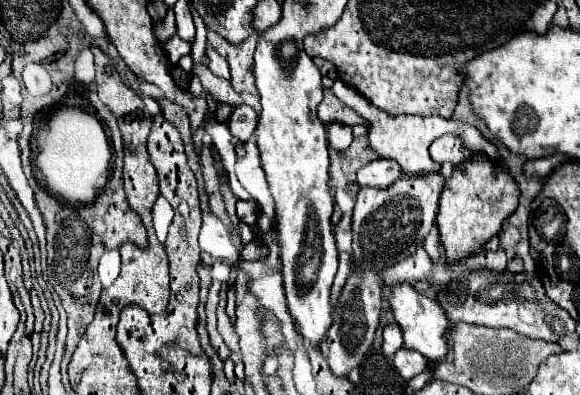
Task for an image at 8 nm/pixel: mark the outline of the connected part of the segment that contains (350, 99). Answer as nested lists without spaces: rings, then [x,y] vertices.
[[[336,80],[334,86],[332,86],[334,94],[338,96],[338,100],[342,100],[348,108],[352,108],[356,114],[360,114],[360,118],[368,120],[372,124],[372,130],[368,132],[368,142],[370,142],[370,148],[382,156],[382,158],[392,158],[400,164],[402,168],[402,174],[404,176],[420,176],[420,174],[428,174],[433,172],[439,172],[441,165],[432,158],[430,158],[430,144],[440,136],[440,134],[460,134],[464,138],[464,148],[470,152],[470,154],[478,154],[478,152],[484,152],[488,154],[490,158],[498,158],[498,150],[496,146],[486,140],[482,136],[482,132],[476,128],[476,126],[470,126],[470,124],[462,124],[462,122],[456,122],[456,120],[444,120],[440,116],[398,116],[398,118],[392,118],[388,116],[386,112],[378,110],[376,106],[372,106],[358,90],[354,90],[352,86],[344,84],[342,80]]]

